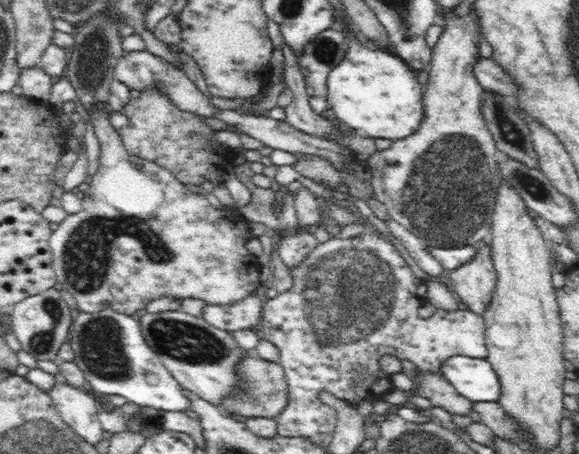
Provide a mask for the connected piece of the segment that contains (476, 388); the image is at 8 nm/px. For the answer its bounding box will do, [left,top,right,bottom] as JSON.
[439,356,499,403]

